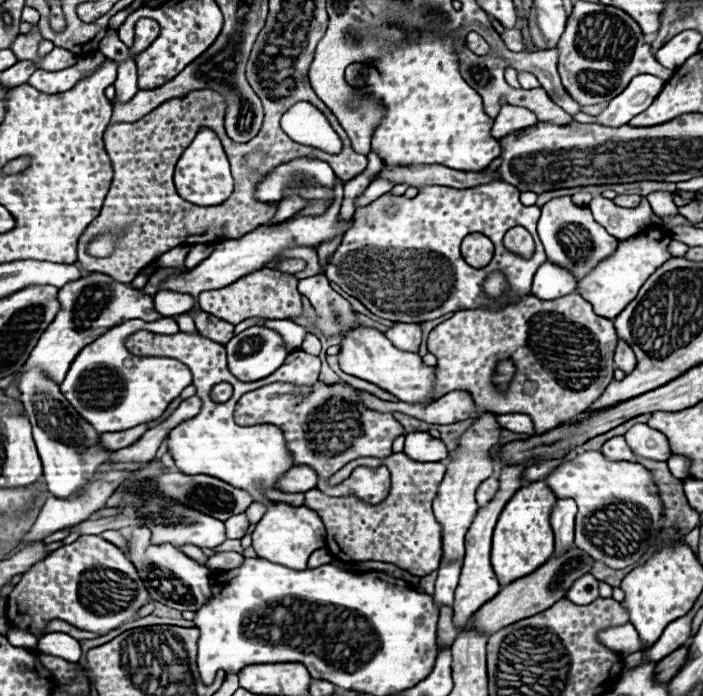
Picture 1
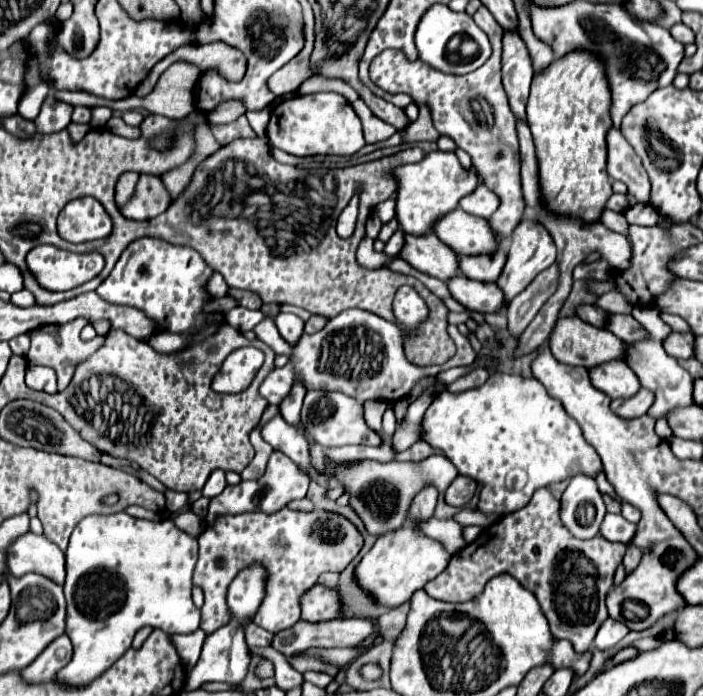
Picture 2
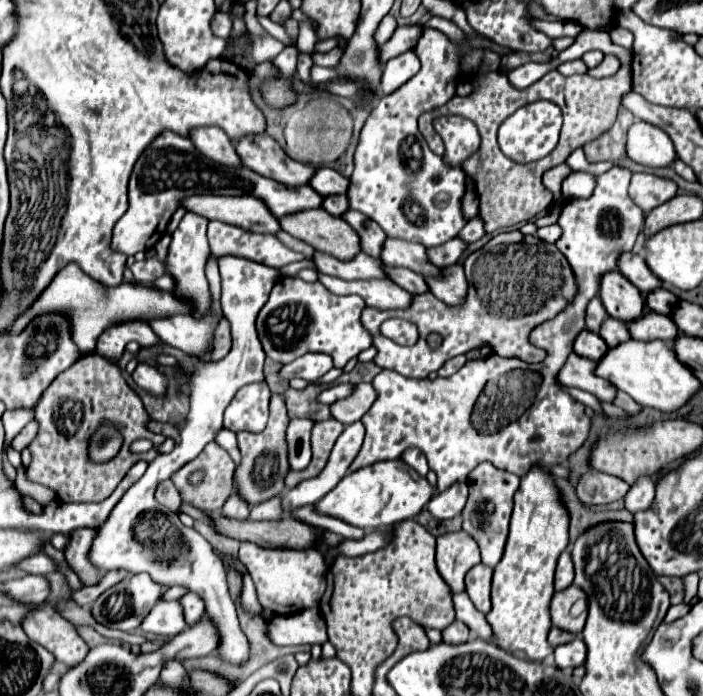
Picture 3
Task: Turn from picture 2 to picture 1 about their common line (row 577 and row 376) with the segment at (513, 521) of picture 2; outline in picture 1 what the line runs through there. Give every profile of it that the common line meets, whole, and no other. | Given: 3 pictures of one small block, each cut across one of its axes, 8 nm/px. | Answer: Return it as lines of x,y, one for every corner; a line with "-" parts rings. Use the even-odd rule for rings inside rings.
572,292
560,300
538,300
534,296
520,298
502,310
460,310
428,336
428,350
438,358
436,364
436,396
452,390
466,390
472,394
478,410
494,414
528,414
534,422
534,432
542,434
550,428
568,422
580,412
588,410
614,380
614,350
618,338
614,324
608,318
594,314
580,294
-
502,360
512,360
516,366
514,378
506,390
494,386
496,366

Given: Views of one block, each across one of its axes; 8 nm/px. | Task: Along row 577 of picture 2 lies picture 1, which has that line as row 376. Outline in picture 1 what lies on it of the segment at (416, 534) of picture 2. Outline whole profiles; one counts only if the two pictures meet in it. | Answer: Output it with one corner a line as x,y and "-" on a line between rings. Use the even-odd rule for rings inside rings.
358,326
354,332
348,332
342,338
342,352
340,356
340,368
346,374
352,374
356,378
362,378
366,382
372,382
380,386
382,390
394,394
400,402
406,404
432,404
434,400
434,368
424,366
422,358
412,352
402,352
394,348
394,344
376,328

